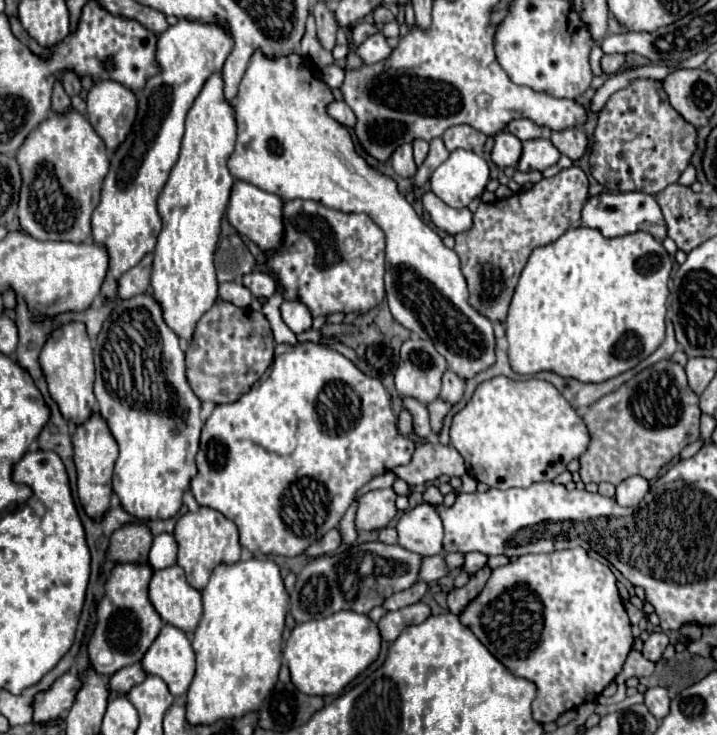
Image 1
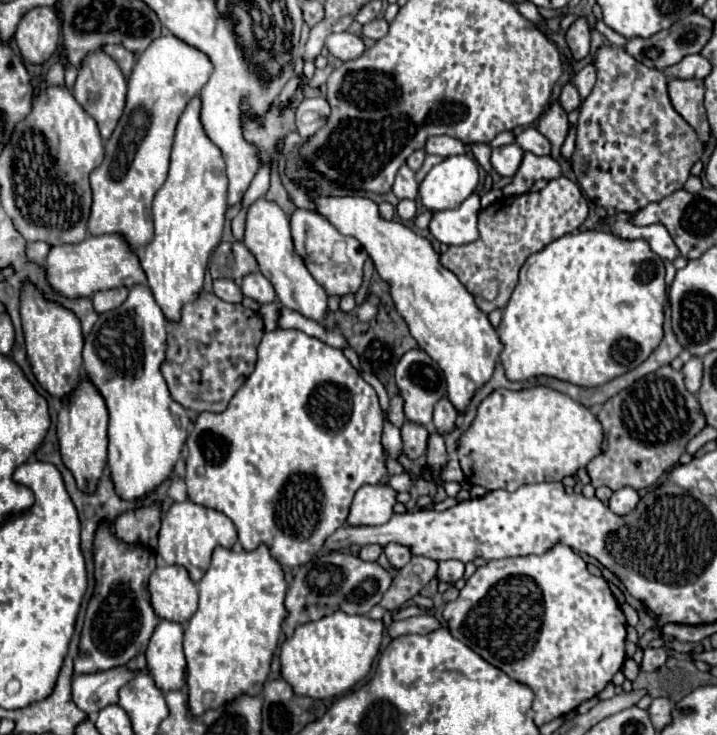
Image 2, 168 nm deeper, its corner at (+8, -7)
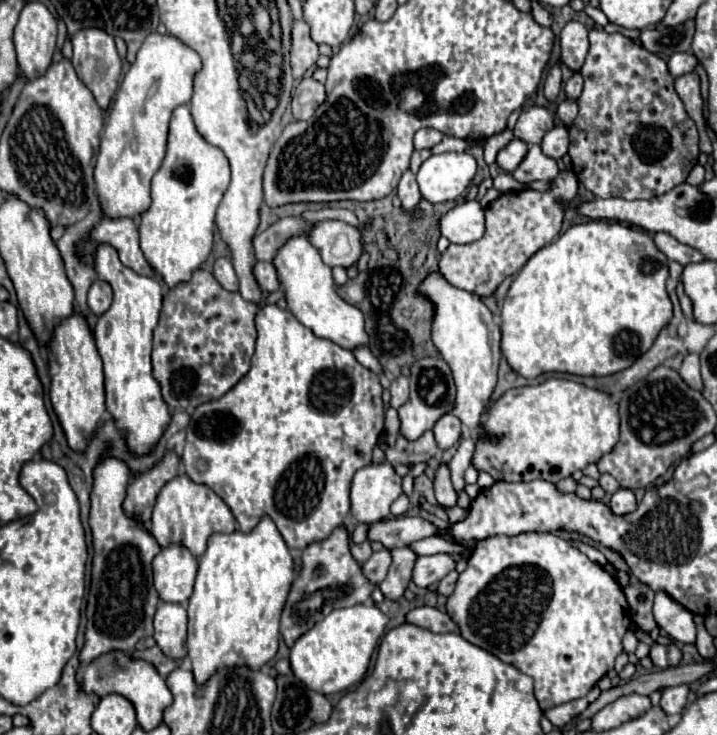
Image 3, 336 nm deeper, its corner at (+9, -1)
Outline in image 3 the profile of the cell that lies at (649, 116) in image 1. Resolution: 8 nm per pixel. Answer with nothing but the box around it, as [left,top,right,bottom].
[569,28,699,200]

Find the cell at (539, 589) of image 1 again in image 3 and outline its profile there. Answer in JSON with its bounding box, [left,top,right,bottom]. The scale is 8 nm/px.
[447,532,631,710]

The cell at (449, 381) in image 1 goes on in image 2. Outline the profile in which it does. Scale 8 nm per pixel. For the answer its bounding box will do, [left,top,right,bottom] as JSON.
[434,396,456,434]

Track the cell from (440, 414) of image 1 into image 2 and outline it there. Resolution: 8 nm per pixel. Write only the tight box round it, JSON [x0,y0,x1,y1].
[426,432,448,474]

